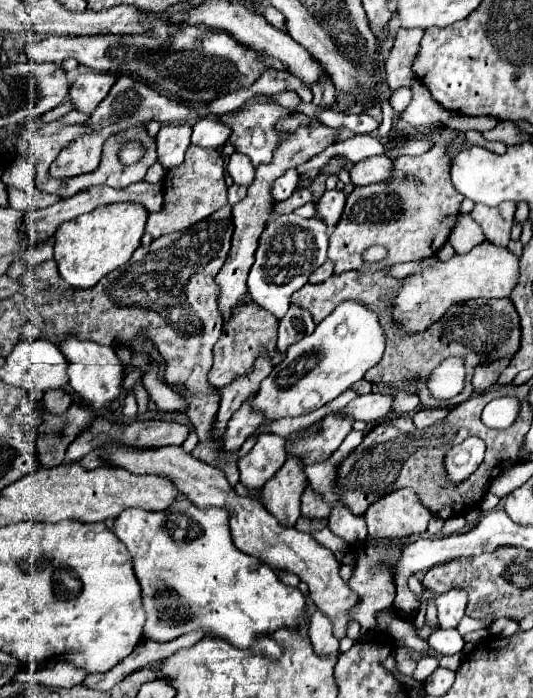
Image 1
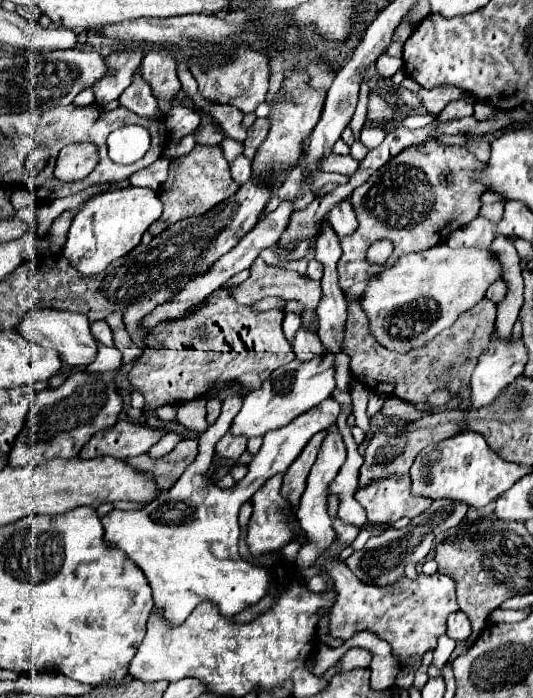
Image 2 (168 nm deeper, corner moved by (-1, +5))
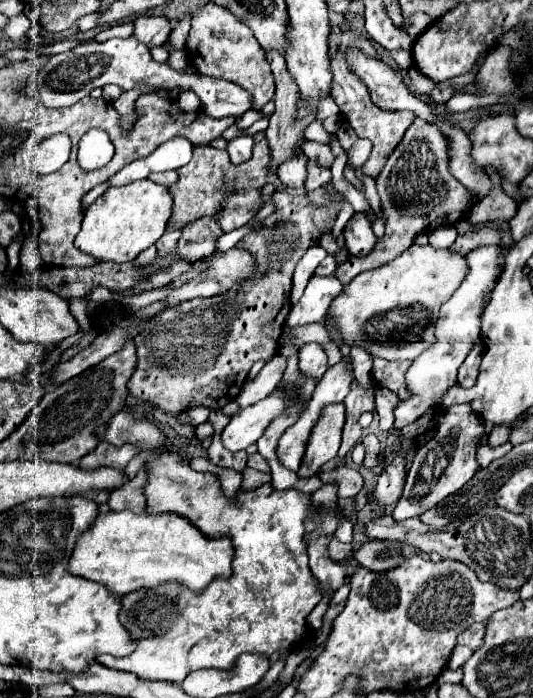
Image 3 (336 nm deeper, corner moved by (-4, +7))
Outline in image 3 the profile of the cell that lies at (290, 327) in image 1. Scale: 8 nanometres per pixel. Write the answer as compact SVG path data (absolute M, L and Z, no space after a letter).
M315 342L303 345L299 351L299 373L319 381L327 371L327 355L323 347Z

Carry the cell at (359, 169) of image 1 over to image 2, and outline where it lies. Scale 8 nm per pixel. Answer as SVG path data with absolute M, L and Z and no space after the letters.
M328 155L322 161L322 171L332 171L332 173L342 173L342 175L354 175L358 171L360 161L352 159L350 155Z

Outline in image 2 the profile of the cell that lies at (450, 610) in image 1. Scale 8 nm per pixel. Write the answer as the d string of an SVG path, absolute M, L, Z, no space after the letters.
M456 611L448 615L448 631L446 631L454 641L462 641L466 637L470 637L472 629L470 629L470 621L466 619L464 611Z

